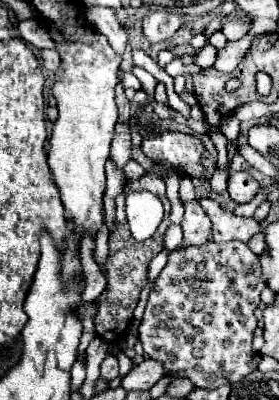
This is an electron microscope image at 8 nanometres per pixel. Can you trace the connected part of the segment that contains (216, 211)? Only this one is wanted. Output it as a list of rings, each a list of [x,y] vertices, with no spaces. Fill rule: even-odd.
[[[202,198],[200,204],[212,220],[212,240],[218,244],[226,244],[232,240],[248,242],[254,234],[260,232],[260,224],[254,218],[240,218],[232,212],[224,212],[214,198]]]

